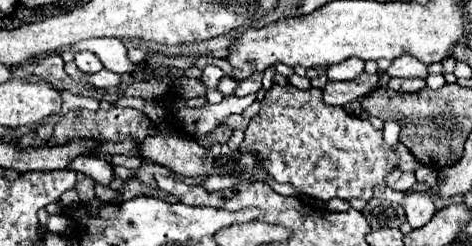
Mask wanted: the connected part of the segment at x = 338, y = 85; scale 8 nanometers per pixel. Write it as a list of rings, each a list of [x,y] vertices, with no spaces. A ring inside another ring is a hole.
[[[359,75],[353,81],[329,81],[323,89],[323,101],[327,105],[347,105],[353,99],[361,99],[379,87],[379,75]]]

